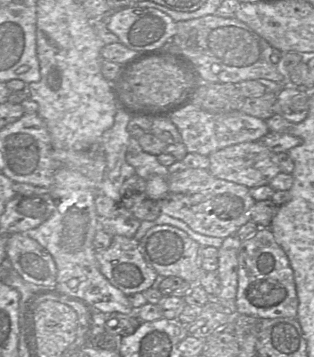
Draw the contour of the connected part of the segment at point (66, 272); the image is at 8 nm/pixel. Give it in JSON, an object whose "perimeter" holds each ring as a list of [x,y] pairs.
{"perimeter":[[[59,167],[52,176],[52,185],[47,188],[55,201],[55,210],[39,226],[23,232],[27,237],[37,241],[51,256],[56,268],[56,284],[52,289],[38,288],[35,291],[48,291],[62,297],[79,300],[89,305],[95,312],[104,314],[133,314],[128,296],[114,287],[101,273],[95,256],[94,238],[99,229],[99,217],[95,209],[94,182],[80,171]]]}

